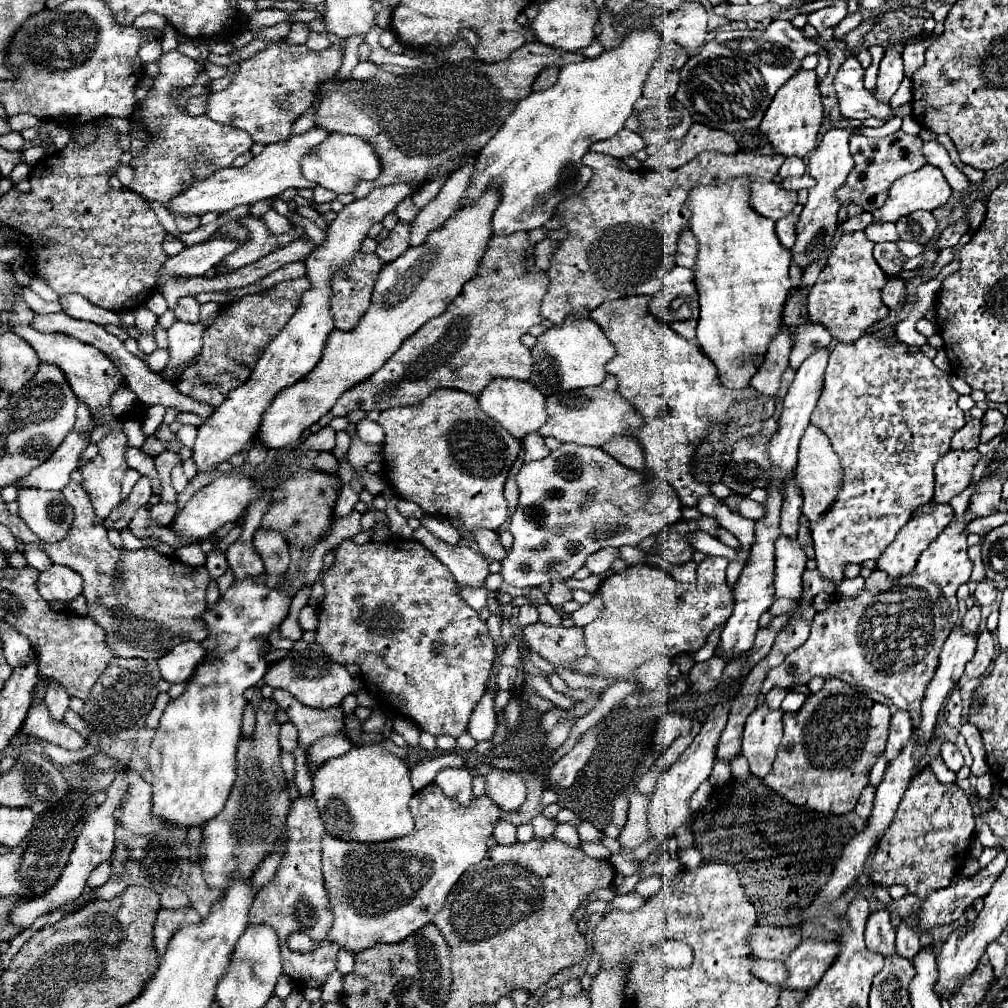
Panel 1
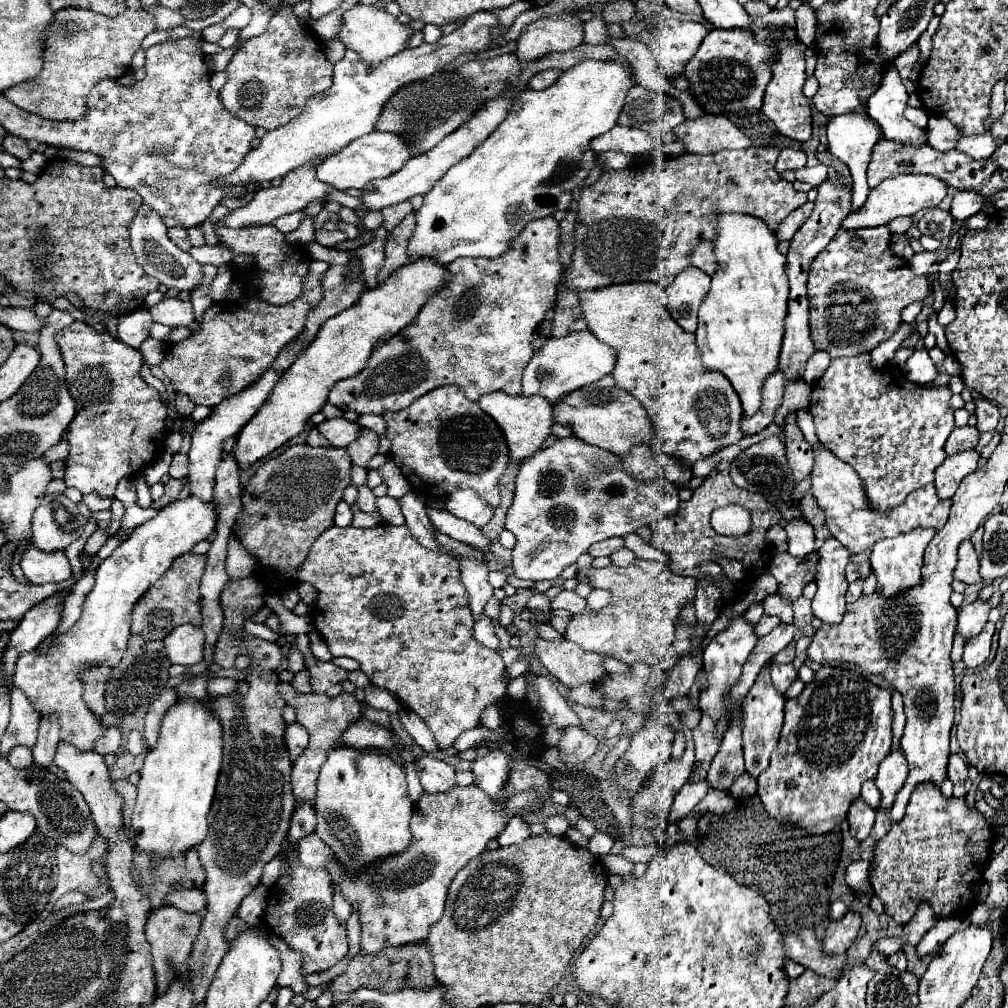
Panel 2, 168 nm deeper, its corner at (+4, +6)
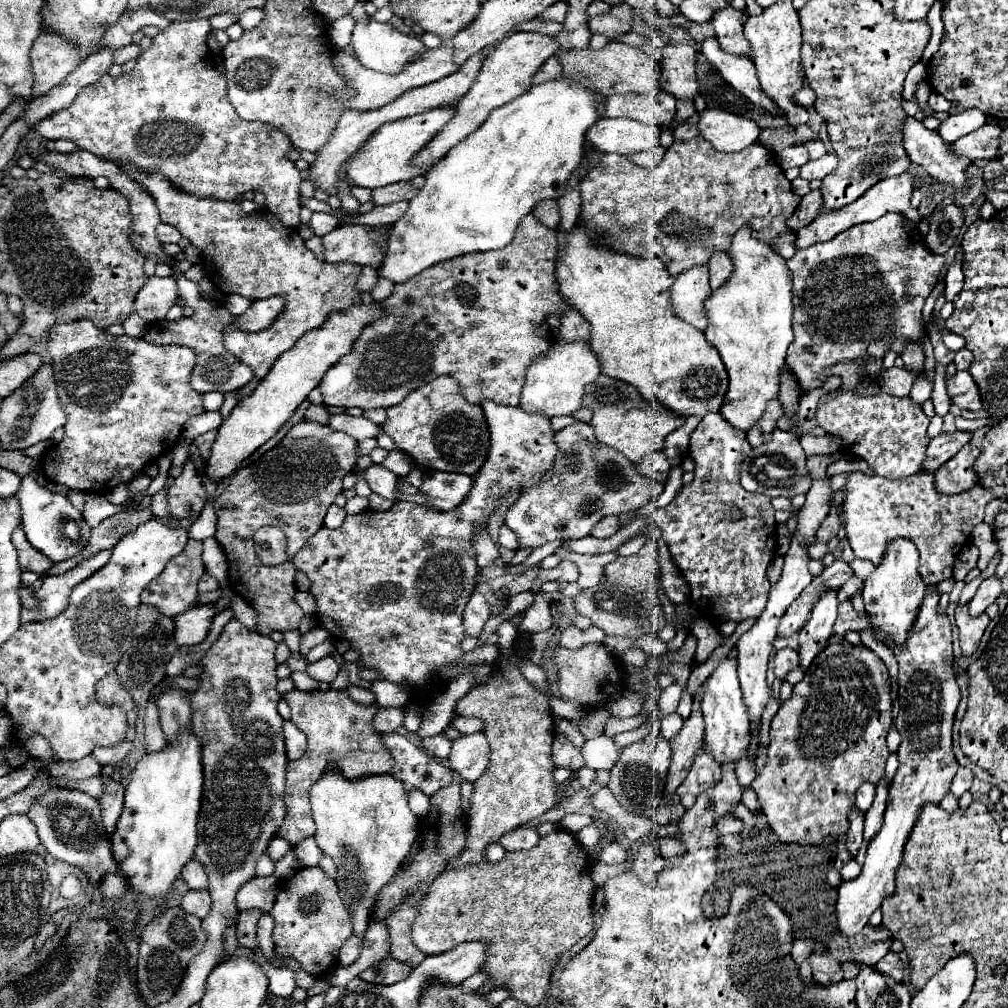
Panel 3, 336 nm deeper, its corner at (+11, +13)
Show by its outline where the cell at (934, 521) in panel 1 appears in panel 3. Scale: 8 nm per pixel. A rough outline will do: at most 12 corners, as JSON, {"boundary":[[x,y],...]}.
{"boundary":[[892,539],[864,581],[874,627],[904,643],[926,583],[912,539]]}

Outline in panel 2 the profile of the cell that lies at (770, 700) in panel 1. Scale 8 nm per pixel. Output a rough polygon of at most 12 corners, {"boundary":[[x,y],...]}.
{"boundary":[[773,664],[773,686],[781,694],[797,680],[793,664]]}

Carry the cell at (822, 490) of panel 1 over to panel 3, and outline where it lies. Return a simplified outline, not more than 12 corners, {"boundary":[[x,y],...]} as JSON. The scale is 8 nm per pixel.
{"boundary":[[852,471],[840,519],[860,559],[914,539],[926,583],[952,577],[992,501],[934,475]]}

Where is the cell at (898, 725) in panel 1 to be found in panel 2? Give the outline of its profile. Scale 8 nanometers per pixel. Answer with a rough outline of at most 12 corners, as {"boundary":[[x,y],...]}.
{"boundary":[[901,748],[881,762],[875,784],[881,792],[877,810],[889,810],[907,778]]}

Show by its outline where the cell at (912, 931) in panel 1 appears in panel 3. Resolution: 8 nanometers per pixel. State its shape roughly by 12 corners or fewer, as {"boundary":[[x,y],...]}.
{"boundary":[[890,951],[874,965],[880,973],[902,981],[904,965]]}

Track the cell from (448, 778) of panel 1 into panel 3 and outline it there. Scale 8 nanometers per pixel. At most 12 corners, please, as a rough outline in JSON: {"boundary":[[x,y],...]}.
{"boundary":[[384,735],[394,757],[390,775],[432,795],[452,781],[446,763]]}

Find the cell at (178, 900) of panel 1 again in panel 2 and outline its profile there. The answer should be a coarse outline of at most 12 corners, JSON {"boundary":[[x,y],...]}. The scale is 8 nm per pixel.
{"boundary":[[201,888],[173,890],[167,904],[183,912],[201,912],[207,896]]}

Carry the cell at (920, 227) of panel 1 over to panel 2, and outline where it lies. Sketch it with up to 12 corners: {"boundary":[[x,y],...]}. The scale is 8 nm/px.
{"boundary":[[941,208],[917,220],[921,234],[943,240],[953,234],[955,220]]}

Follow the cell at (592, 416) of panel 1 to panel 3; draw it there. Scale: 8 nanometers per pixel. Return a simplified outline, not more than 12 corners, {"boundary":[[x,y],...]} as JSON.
{"boundary":[[600,375],[582,407],[596,439],[632,463],[684,423]]}

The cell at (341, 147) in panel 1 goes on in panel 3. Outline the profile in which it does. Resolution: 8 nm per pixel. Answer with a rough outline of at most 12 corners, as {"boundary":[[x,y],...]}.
{"boundary":[[430,109],[386,123],[344,165],[368,189],[410,181],[410,161],[452,119]]}

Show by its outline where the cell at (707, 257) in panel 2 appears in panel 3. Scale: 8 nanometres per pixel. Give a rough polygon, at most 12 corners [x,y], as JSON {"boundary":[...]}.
{"boundary":[[712,253],[708,261],[710,287],[716,289],[732,271],[726,253]]}

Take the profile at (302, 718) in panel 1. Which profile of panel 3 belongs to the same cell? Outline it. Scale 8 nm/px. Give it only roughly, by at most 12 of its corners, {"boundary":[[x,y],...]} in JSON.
{"boundary":[[346,689],[284,693],[308,749],[286,769],[292,845],[314,835],[308,789],[328,769],[388,773],[378,707]]}

